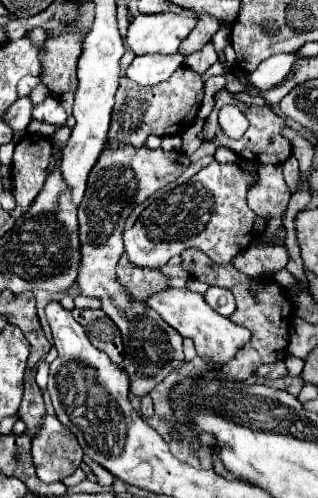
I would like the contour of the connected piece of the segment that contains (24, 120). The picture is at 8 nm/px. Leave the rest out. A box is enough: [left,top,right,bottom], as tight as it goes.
[5,96,33,130]

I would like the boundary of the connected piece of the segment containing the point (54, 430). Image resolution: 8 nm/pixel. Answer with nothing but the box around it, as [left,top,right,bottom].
[33,416,83,482]

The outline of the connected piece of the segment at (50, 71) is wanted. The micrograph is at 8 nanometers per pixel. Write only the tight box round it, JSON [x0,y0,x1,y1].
[41,30,81,96]

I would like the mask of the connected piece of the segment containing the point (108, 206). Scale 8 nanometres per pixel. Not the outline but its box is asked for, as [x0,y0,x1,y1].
[77,146,189,396]

